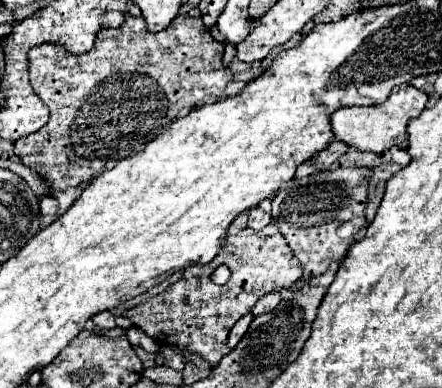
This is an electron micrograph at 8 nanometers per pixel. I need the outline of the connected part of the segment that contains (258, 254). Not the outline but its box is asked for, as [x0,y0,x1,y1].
[126,224,300,366]

